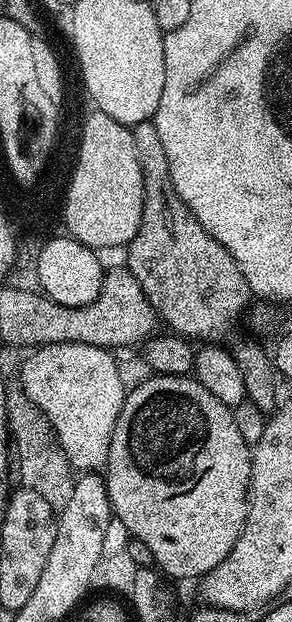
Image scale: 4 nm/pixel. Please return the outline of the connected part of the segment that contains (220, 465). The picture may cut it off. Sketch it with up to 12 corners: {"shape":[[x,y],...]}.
{"shape":[[149,375],[108,441],[115,519],[203,578],[238,542],[252,448],[191,375]]}

